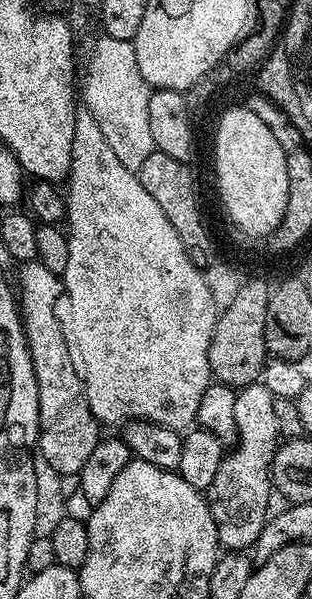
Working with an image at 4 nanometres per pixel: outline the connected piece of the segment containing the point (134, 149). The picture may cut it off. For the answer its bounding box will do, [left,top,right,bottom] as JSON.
[80,35,156,170]

